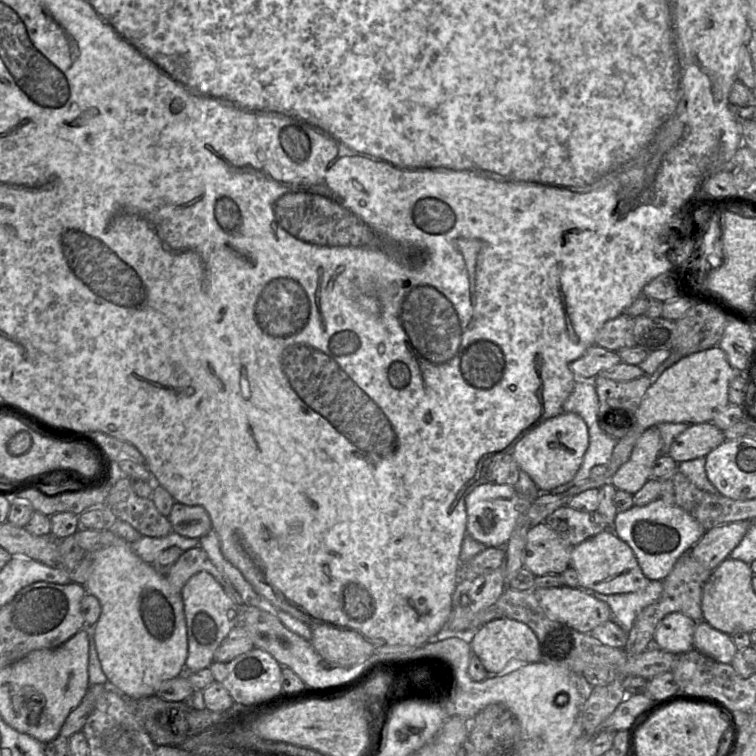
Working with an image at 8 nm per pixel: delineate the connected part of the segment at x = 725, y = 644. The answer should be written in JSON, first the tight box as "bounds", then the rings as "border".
{"bounds":[693,621,738,664],"border":[[[705,621],[696,623],[693,648],[725,664],[731,664],[738,651],[730,635],[713,628]]]}

